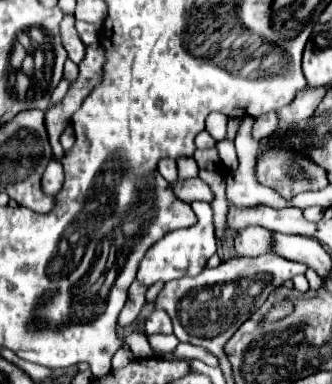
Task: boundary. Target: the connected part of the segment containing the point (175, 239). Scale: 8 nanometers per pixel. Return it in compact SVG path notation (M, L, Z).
M195 202L195 214L197 214L197 222L191 228L181 228L181 230L173 230L173 232L165 234L165 238L155 242L145 252L143 260L139 262L139 272L137 272L139 282L143 282L145 286L151 286L157 280L169 282L169 280L181 278L181 276L195 276L205 268L205 262L217 250L215 232L213 232L215 230L213 228L213 210L205 202Z

